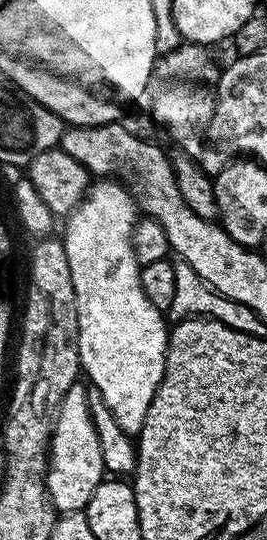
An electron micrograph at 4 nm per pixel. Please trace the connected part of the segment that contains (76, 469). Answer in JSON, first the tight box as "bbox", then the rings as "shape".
{"bbox":[45,385,107,512],"shape":[[[84,385],[72,386],[63,396],[61,406],[57,409],[57,418],[53,422],[53,434],[49,437],[49,464],[45,472],[45,487],[49,489],[49,496],[53,505],[61,512],[81,512],[91,500],[95,488],[106,477],[107,471],[103,464],[103,452],[99,452],[99,436],[93,427],[91,412],[87,404],[89,390]]]}

